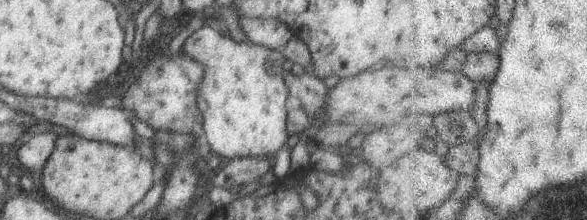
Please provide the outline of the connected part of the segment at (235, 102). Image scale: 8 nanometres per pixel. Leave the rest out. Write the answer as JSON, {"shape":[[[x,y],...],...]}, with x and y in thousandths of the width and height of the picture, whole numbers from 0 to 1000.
{"shape":[[[370,118],[342,123],[317,173],[308,236],[330,268],[346,314],[346,368],[336,409],[334,464],[346,568],[346,655],[358,700],[400,718],[453,714],[460,727],[470,686],[489,645],[489,491],[492,409],[479,341],[487,268],[480,232],[440,205],[422,177],[402,191],[392,159],[383,164]]]}

